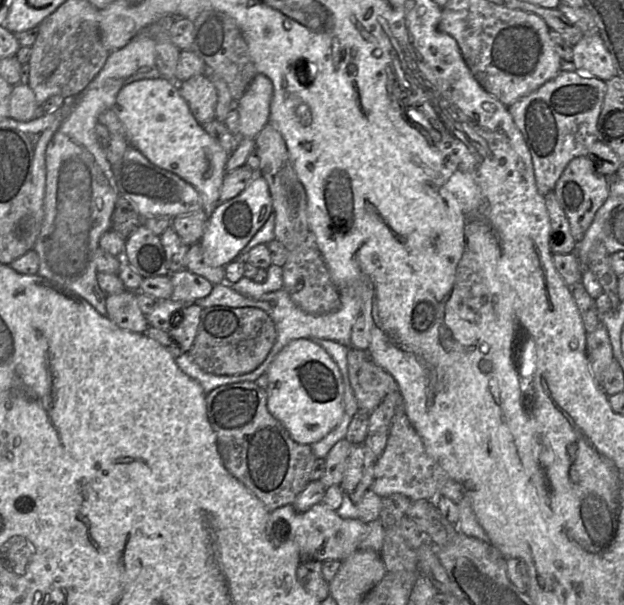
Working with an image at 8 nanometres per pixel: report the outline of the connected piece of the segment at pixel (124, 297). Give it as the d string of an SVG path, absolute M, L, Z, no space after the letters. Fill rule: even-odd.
M126 289L122 293L106 297L107 318L121 329L144 333L149 327L146 316L140 310L137 292Z

